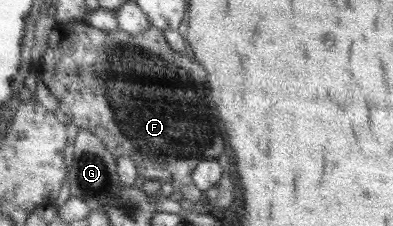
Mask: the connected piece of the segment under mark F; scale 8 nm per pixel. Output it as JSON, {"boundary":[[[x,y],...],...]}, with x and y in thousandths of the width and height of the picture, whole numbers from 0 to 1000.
{"boundary":[[[181,93],[142,102],[127,137],[102,305],[104,358],[145,429],[148,473],[201,575],[226,575],[252,606],[295,708],[316,681],[328,686],[344,717],[351,774],[372,801],[399,792],[438,814],[466,872],[499,898],[522,881],[527,858],[496,827],[491,761],[517,712],[550,708],[557,677],[573,673],[573,606],[580,597],[567,562],[542,562],[567,553],[567,535],[532,438],[527,372],[491,327],[496,283],[468,235],[445,226],[405,124],[387,115],[379,137],[333,155],[308,133],[262,137],[216,93]]]}

